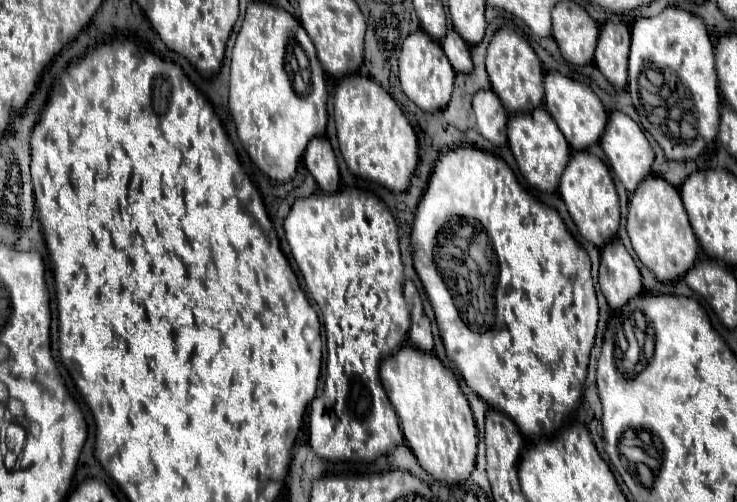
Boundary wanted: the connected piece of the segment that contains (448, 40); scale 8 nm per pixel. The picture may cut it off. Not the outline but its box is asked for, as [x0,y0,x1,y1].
[442,28,472,72]

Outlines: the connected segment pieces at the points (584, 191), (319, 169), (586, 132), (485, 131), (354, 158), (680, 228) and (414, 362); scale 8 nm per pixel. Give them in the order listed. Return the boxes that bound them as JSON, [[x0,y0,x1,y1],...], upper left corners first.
[[560,152,620,248],[304,136,340,194],[544,72,608,150],[472,90,508,146],[334,76,418,192],[626,174,698,282],[380,346,478,484]]

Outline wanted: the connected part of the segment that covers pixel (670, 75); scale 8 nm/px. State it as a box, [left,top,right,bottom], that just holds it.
[628,6,720,162]

